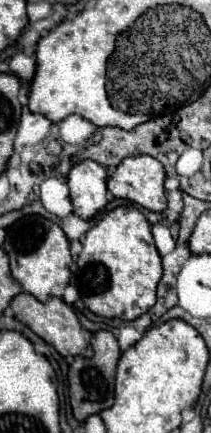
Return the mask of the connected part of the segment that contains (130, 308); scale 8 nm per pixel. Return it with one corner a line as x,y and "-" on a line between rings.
134,204
110,210
84,234
82,246
84,248
76,260
76,290
88,310
104,318
122,318
130,322
156,304
162,262
152,240
150,222

